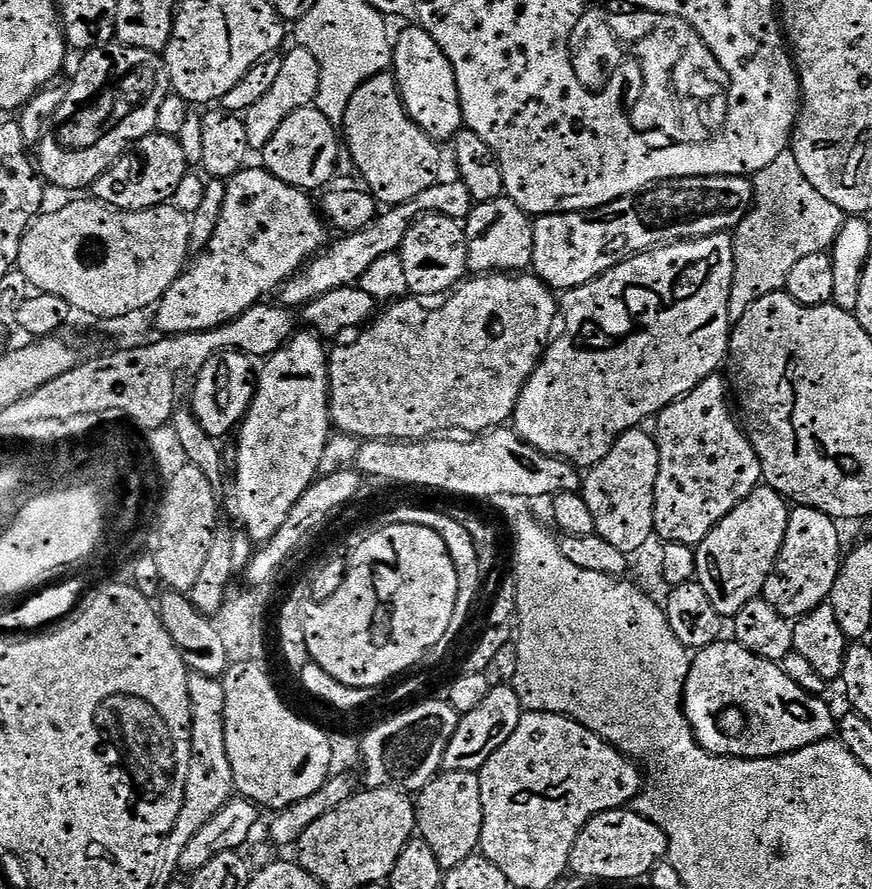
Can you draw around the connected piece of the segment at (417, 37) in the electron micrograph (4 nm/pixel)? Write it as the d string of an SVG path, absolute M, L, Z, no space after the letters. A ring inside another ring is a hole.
M419 26L408 27L412 28L406 29L400 37L395 37L391 63L404 109L431 140L451 141L465 127L452 64L428 31Z

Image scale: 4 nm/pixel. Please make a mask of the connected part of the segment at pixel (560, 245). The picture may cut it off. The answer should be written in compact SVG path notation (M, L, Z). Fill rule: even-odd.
M687 176L677 180L661 180L642 192L623 196L600 208L591 208L588 212L551 212L538 216L532 226L534 254L531 271L553 290L577 288L610 270L621 260L635 256L637 252L739 228L752 209L753 199L754 184L747 176Z

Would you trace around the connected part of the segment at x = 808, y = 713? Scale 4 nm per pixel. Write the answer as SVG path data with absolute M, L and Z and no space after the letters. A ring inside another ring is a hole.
M719 640L699 649L689 665L684 684L684 713L696 740L713 756L732 759L776 759L818 741L831 739L838 722L824 698L812 696L791 681L775 661L758 658L735 640Z

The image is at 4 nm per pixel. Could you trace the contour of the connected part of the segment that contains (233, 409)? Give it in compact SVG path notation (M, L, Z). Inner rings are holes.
M225 350L211 356L195 377L196 389L192 392L190 407L198 418L202 430L206 434L223 438L228 431L235 429L248 413L254 395L253 361L244 353L235 350Z

